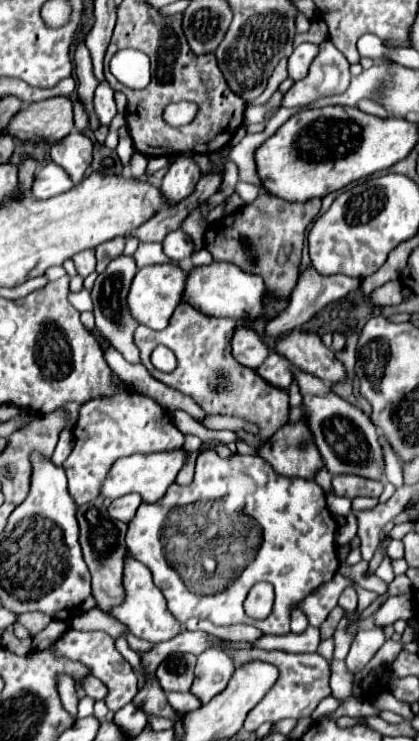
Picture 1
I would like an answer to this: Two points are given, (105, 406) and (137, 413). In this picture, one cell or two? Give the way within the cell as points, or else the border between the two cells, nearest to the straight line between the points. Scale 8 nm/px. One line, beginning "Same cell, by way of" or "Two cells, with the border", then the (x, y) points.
Same cell, by way of (121, 408)

